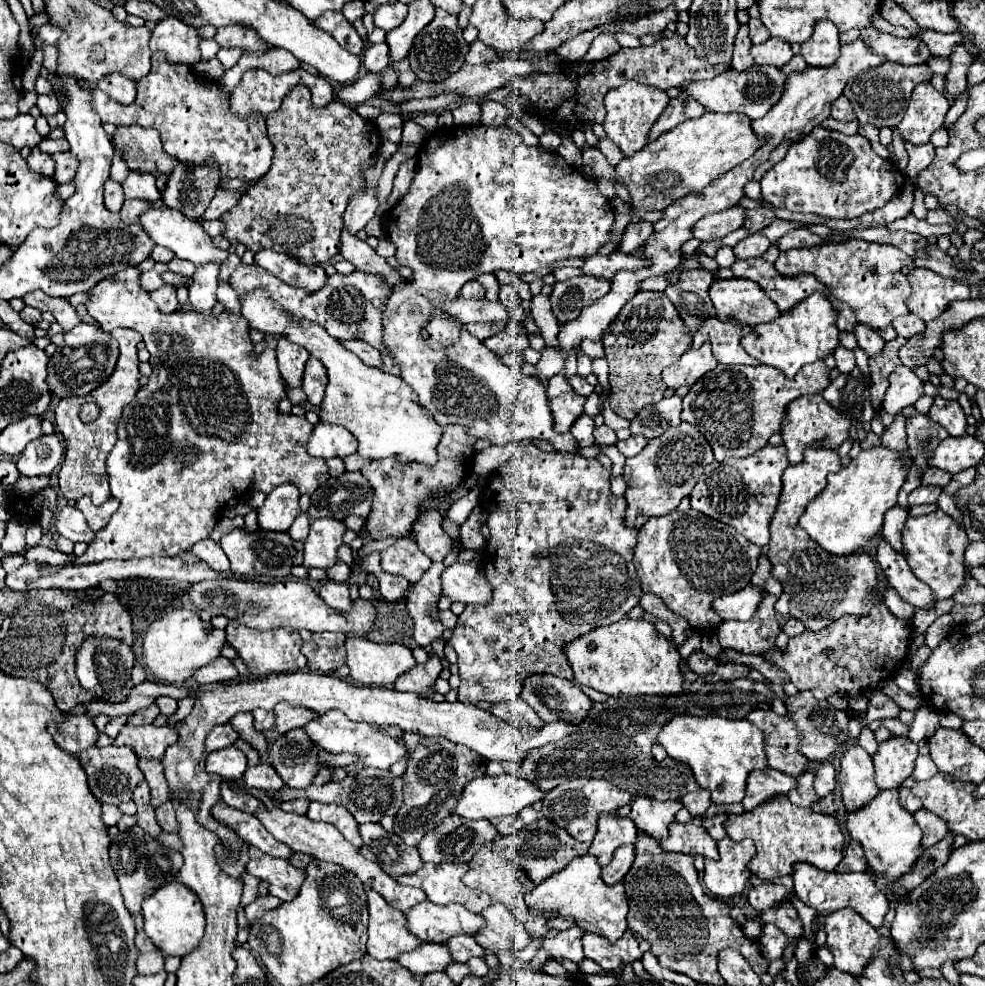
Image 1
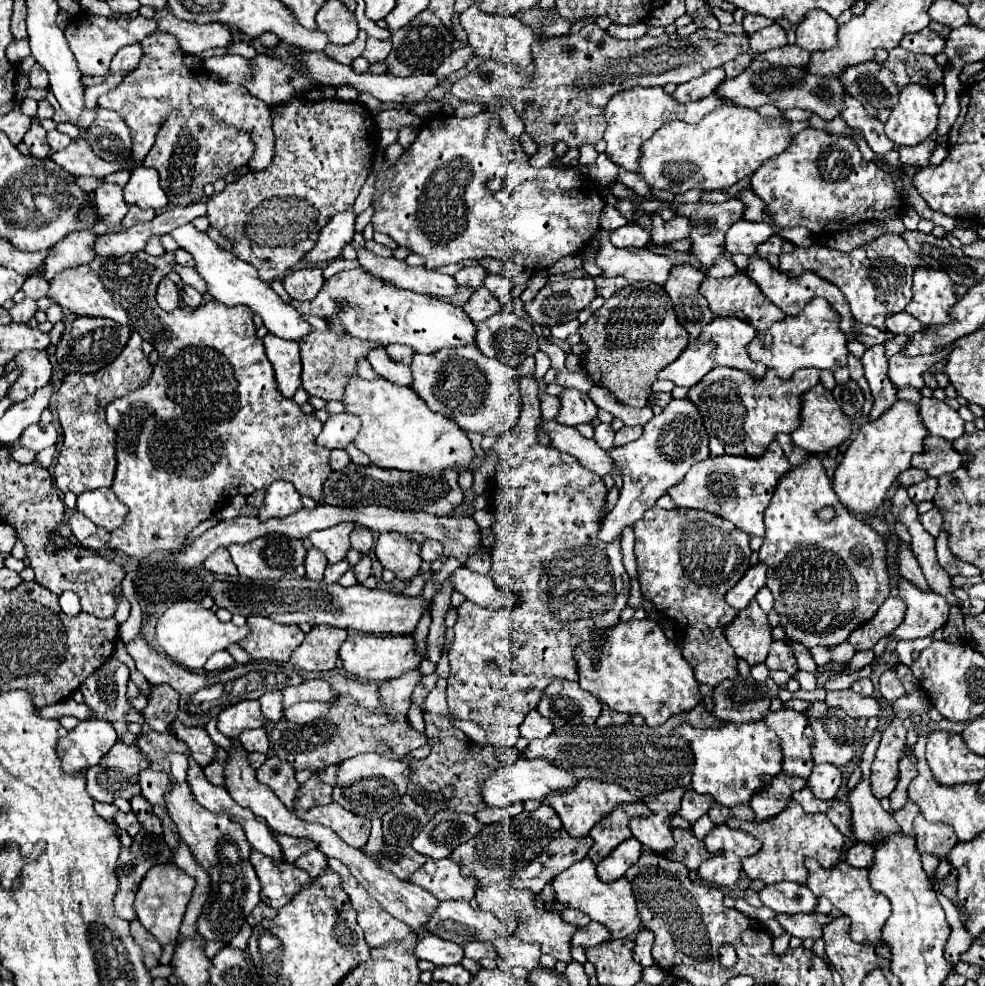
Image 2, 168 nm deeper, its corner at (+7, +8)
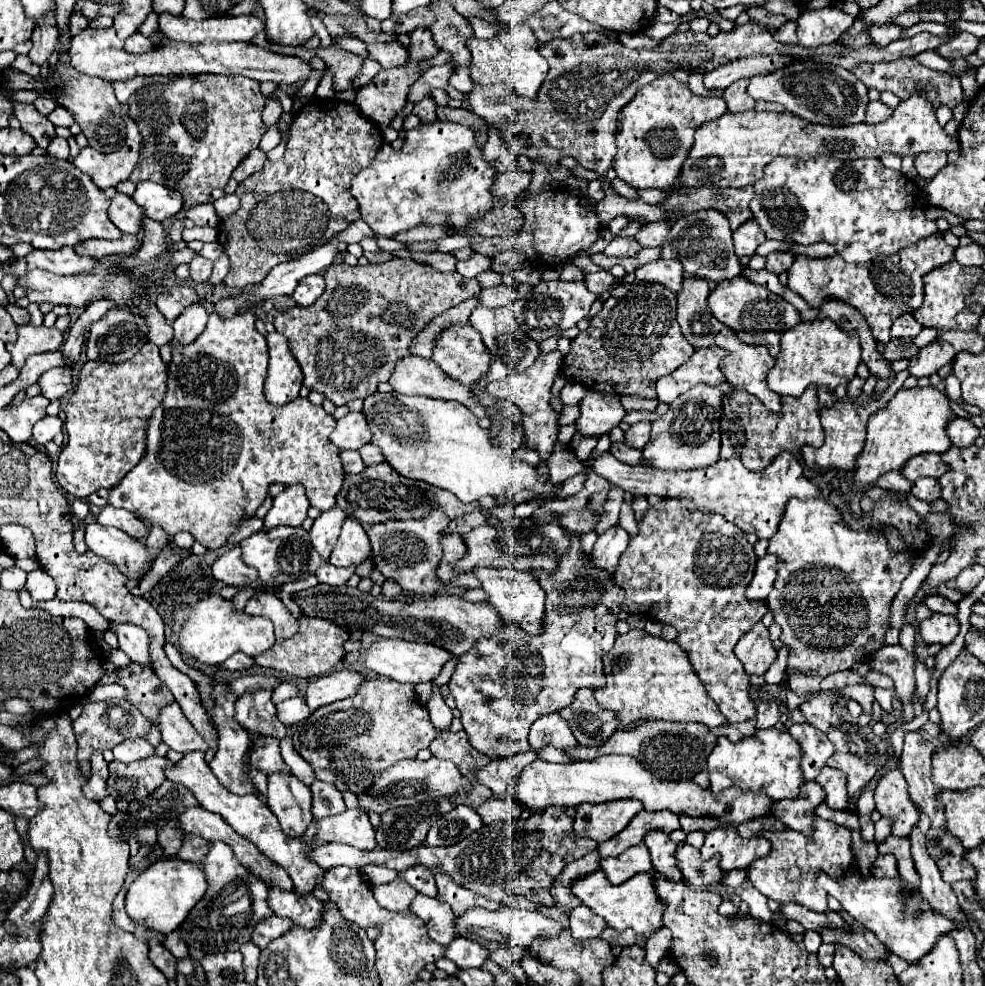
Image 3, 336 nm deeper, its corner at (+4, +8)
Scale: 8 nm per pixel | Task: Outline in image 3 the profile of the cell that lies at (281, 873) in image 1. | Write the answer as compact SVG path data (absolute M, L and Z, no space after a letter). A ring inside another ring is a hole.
M270 889L268 905L280 917L288 917L294 925L304 929L312 929L320 925L324 905L314 895L296 895L296 893L282 893L280 889Z

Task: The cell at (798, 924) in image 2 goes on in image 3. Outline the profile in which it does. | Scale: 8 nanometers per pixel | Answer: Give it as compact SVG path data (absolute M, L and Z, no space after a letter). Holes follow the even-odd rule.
M826 929L826 933L822 935L822 941L846 945L868 961L886 961L890 955L890 951L868 929L864 929L864 933L862 931L846 933L842 929Z

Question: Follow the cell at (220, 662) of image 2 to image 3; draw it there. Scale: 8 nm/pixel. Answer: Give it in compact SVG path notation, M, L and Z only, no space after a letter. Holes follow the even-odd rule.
M236 653L236 655L232 655L230 659L226 659L222 663L222 667L224 669L230 669L230 671L242 671L242 669L250 669L254 665L256 665L254 659L248 657L248 655L244 655L244 653Z

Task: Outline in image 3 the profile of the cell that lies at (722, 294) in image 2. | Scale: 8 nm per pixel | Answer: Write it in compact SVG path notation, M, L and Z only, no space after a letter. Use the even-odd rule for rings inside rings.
M742 275L720 283L708 297L708 307L714 317L728 329L736 331L738 339L748 345L764 345L776 357L780 353L780 335L800 323L800 313L780 295L770 293L766 287L750 283Z

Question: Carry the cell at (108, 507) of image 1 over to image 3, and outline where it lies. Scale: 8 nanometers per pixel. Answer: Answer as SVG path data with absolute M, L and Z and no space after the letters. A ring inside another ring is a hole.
M106 505L102 509L102 513L98 515L98 523L106 525L106 527L116 527L134 539L148 537L148 525L142 519L138 519L134 513L130 513L126 509L116 509L112 505Z

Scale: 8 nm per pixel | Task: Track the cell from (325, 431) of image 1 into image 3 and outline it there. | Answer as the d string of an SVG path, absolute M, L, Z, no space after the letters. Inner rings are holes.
M350 411L346 417L338 419L338 425L330 435L330 441L340 449L360 449L362 445L370 443L370 439L372 431L364 413L358 411Z

